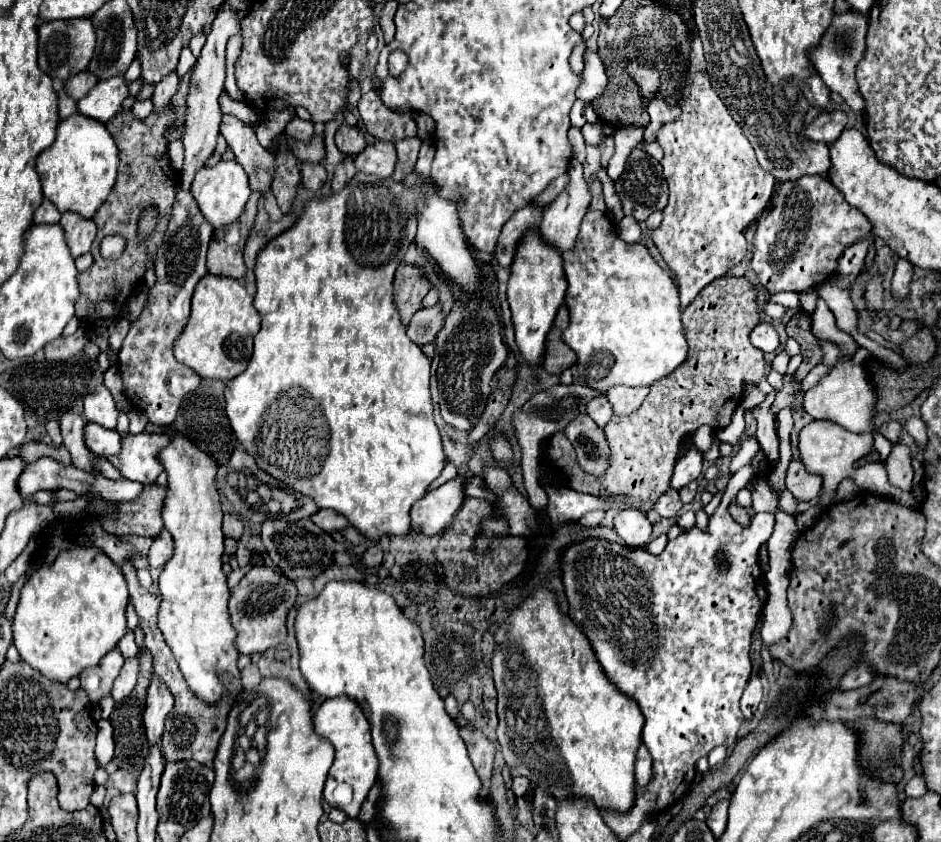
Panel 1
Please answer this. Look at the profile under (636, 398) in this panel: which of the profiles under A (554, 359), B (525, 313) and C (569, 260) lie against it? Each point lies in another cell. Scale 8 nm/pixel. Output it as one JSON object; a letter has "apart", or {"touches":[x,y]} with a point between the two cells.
{"A":"apart","B":"apart","C":{"touches":[625,385]}}

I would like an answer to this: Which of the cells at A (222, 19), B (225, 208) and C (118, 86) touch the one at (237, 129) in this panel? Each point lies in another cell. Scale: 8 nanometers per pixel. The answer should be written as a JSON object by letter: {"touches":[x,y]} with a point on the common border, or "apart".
{"A":{"touches":[220,123]},"B":{"touches":[245,172]},"C":"apart"}

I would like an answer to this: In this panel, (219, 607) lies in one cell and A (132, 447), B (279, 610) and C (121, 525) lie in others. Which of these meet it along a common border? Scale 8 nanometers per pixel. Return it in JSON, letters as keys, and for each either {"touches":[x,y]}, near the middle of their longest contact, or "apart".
{"A":{"touches":[162,449]},"B":{"touches":[232,622]},"C":{"touches":[161,507]}}

